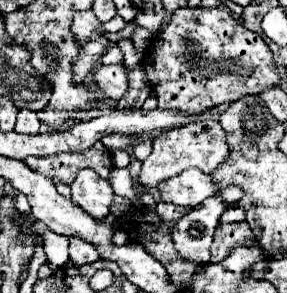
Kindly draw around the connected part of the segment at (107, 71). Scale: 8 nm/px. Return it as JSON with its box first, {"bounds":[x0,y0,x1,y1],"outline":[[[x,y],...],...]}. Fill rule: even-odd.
{"bounds":[94,65,128,101],"outline":[[[102,65],[94,73],[94,81],[104,89],[104,93],[118,101],[128,91],[128,79],[122,65]]]}

